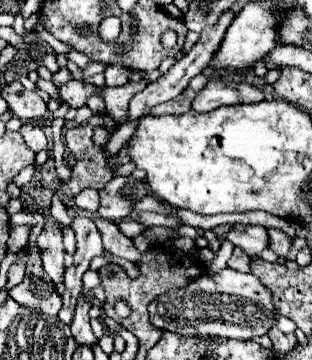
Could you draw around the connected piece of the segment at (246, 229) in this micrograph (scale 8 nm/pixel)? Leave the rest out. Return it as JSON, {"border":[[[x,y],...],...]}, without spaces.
{"border":[[[234,225],[226,235],[236,247],[240,247],[248,257],[256,259],[264,249],[268,249],[268,231],[266,227],[252,227],[252,225]]]}

